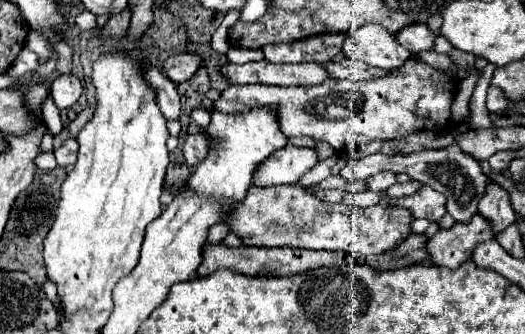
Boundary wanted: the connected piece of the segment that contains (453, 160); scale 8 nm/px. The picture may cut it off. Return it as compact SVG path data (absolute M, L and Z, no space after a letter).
M451 144L449 148L443 150L429 150L429 152L415 152L409 156L385 156L385 154L373 154L359 158L359 162L351 162L345 170L345 178L357 178L357 168L359 168L359 180L367 180L375 172L381 170L393 170L393 172L407 172L411 180L419 180L421 184L431 186L433 190L439 190L441 194L447 196L447 212L457 220L457 222L467 222L471 216L477 212L477 204L485 192L485 182L487 176L481 172L479 162L471 154L463 154L457 144Z

